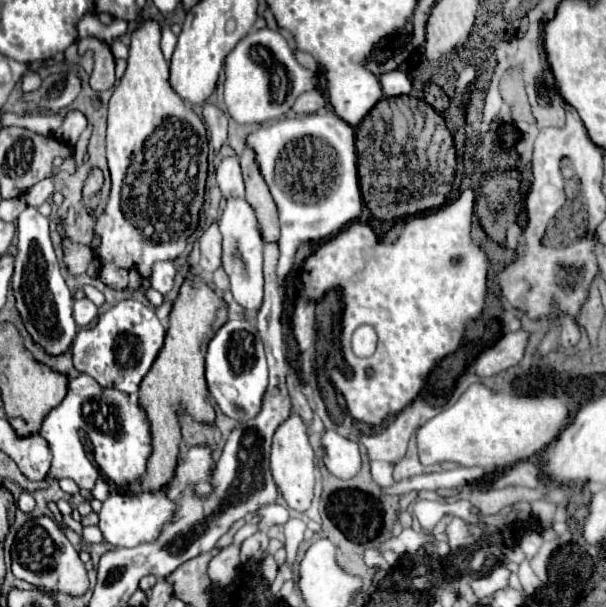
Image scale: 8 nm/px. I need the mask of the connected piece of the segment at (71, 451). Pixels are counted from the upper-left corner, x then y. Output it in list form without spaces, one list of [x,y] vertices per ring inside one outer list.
[[[80,374],[68,384],[64,406],[58,404],[50,410],[38,434],[46,438],[52,450],[50,474],[54,478],[72,478],[80,488],[90,490],[100,476],[100,470],[86,458],[80,432],[86,432],[94,444],[108,446],[108,450],[104,450],[104,446],[96,446],[94,450],[96,464],[108,480],[118,486],[128,486],[132,480],[142,478],[146,460],[150,456],[150,430],[144,412],[138,404],[132,404],[126,394],[114,388],[102,388],[94,378],[86,374]]]

